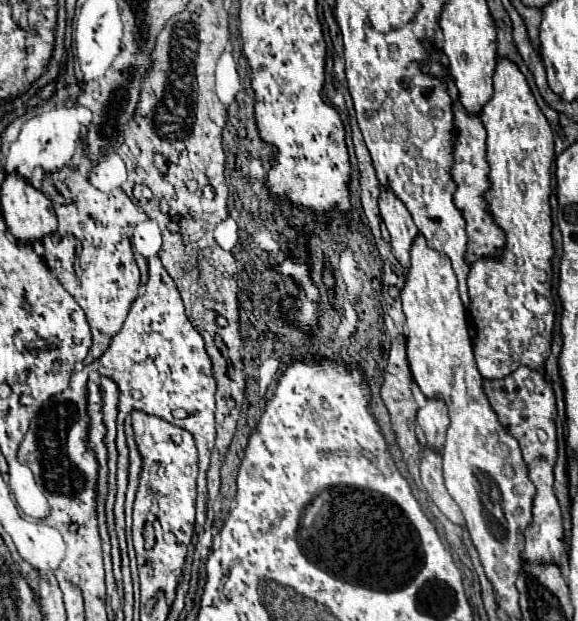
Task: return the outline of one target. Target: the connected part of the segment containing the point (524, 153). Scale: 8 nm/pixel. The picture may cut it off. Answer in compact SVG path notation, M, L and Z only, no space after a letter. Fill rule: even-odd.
M506 57L496 59L494 69L494 95L482 107L480 119L488 131L488 163L490 163L490 189L486 193L490 213L496 225L506 233L506 249L502 259L480 259L470 267L468 273L468 331L474 345L478 371L486 379L502 379L520 365L534 369L544 367L544 359L550 355L554 308L552 305L552 219L550 219L550 165L554 161L554 135L548 119L538 107L524 73ZM508 339L520 339L520 351L512 351Z

